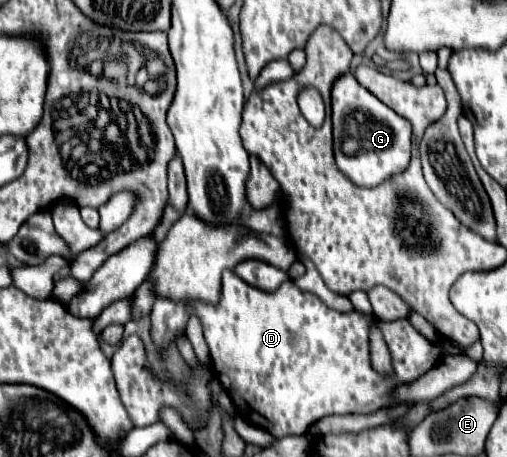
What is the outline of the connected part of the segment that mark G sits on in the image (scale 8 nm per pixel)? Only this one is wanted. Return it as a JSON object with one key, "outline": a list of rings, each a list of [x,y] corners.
{"outline":[[[352,73],[342,75],[332,87],[332,125],[334,161],[358,187],[376,187],[388,175],[402,173],[410,163],[410,123],[366,91]]]}

